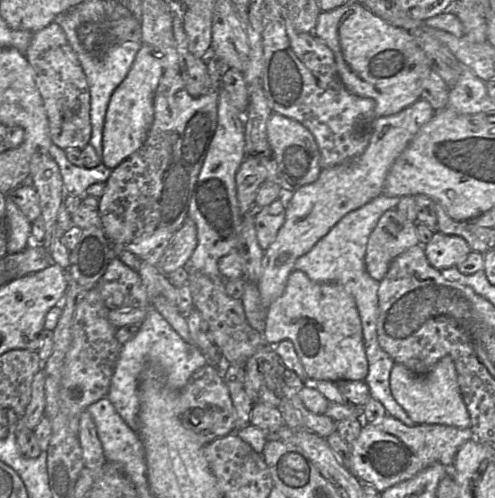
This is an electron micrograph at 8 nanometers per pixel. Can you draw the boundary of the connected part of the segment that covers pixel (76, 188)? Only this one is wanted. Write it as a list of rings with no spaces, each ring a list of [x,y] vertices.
[[[51,143],[49,154],[59,166],[64,192],[74,194],[81,199],[87,195],[85,193],[88,186],[94,183],[106,182],[112,169],[103,163],[93,168],[85,168],[72,164],[66,157],[65,150]]]

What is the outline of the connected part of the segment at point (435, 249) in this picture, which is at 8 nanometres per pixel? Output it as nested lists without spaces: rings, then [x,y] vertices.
[[[434,231],[431,240],[424,246],[429,263],[439,271],[456,267],[472,251],[466,240],[456,235]]]

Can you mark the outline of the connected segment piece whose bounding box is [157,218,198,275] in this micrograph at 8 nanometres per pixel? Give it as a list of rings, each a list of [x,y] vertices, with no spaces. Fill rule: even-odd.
[[[186,218],[167,244],[158,264],[158,269],[168,275],[185,266],[197,246],[197,228],[195,223]]]

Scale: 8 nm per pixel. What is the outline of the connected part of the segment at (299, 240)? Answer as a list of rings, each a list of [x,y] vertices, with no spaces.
[[[419,99],[396,114],[377,118],[371,140],[361,155],[337,166],[322,169],[315,182],[294,192],[285,208],[285,221],[263,254],[258,290],[265,309],[283,294],[295,261],[300,256],[309,252],[346,214],[383,194],[391,166],[435,113],[428,101]]]

